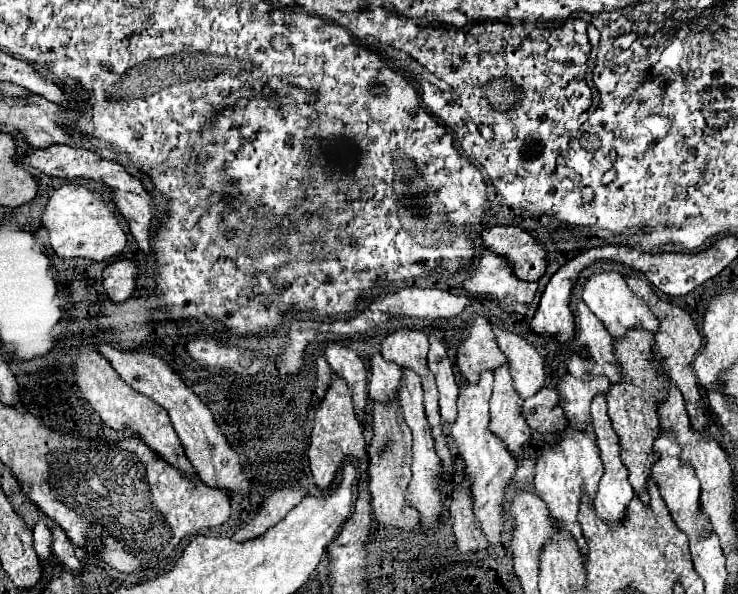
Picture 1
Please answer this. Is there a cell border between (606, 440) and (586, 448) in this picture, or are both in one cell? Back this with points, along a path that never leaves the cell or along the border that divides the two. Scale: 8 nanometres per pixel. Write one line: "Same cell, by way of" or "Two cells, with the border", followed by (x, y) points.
Two cells, with the border (591, 430), (596, 437), (596, 443), (599, 447), (600, 457), (604, 466), (604, 474), (599, 482), (593, 504)

